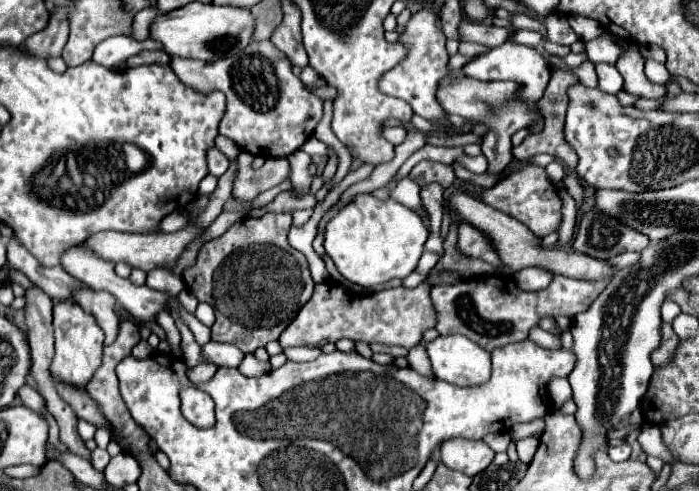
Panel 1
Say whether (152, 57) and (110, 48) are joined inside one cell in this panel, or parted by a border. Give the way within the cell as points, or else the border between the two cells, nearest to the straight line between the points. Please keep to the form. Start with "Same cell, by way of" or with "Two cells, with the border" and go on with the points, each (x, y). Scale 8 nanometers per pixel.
Two cells, with the border (126, 61), (129, 57), (132, 57), (133, 55), (140, 53), (141, 51), (153, 50), (164, 52)

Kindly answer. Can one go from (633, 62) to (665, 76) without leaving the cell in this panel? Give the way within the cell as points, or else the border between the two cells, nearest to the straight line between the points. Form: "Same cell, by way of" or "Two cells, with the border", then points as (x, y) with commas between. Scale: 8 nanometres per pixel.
Two cells, with the border (646, 60), (644, 70), (647, 74), (647, 77), (656, 84), (666, 86)

